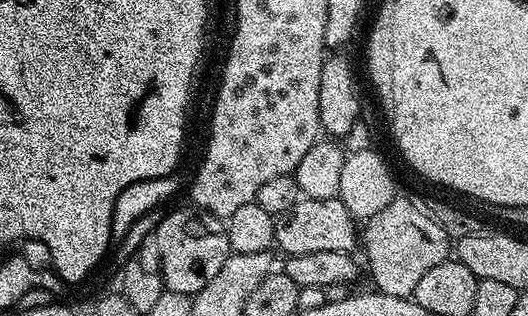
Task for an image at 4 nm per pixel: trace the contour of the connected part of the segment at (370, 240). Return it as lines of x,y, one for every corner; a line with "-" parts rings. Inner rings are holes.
396,196
389,207
381,207
377,215
366,218
361,229
361,253
367,256
365,269
371,272
371,281
378,292
394,297
410,298
417,283
433,267
449,257
449,238
432,214
418,209
409,198

